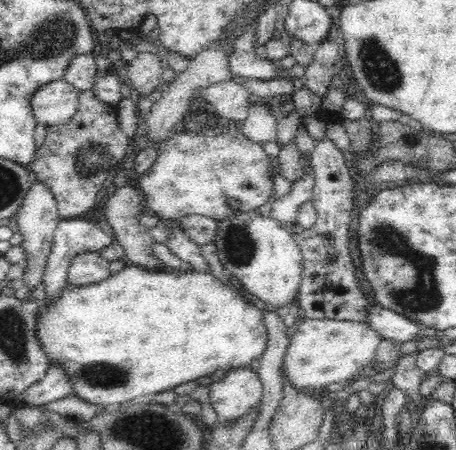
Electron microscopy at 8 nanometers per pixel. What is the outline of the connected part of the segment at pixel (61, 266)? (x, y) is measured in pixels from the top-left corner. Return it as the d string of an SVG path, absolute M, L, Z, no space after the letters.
M86 217L62 219L60 227L57 228L53 235L52 251L48 258L48 265L44 270L44 286L46 288L45 304L50 304L54 298L60 296L60 292L67 286L67 270L70 267L71 261L86 252L98 252L109 246L111 243L110 237L106 235L106 232L102 231L96 223L92 223L90 219Z

